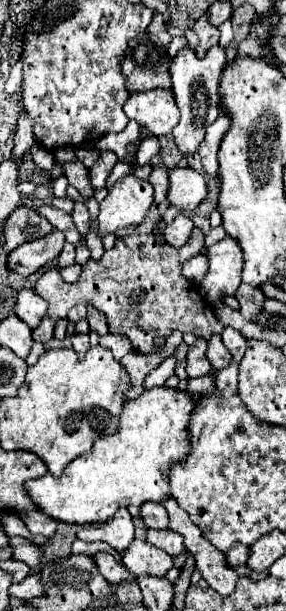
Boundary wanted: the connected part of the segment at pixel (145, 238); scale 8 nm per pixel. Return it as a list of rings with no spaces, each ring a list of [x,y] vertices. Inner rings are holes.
[[[199,228],[193,230],[187,246],[183,248],[169,246],[153,234],[133,234],[117,238],[115,246],[105,250],[101,260],[89,260],[77,282],[65,282],[55,266],[45,270],[35,284],[35,292],[49,302],[49,310],[43,322],[33,330],[33,338],[37,342],[47,342],[53,338],[53,328],[59,318],[67,318],[69,310],[76,304],[93,302],[95,308],[107,316],[109,332],[127,336],[133,348],[141,354],[151,354],[153,350],[149,330],[157,336],[169,336],[173,330],[183,330],[209,340],[211,334],[223,330],[223,324],[215,318],[213,308],[209,308],[199,288],[181,276],[183,262],[201,252],[203,232]]]

